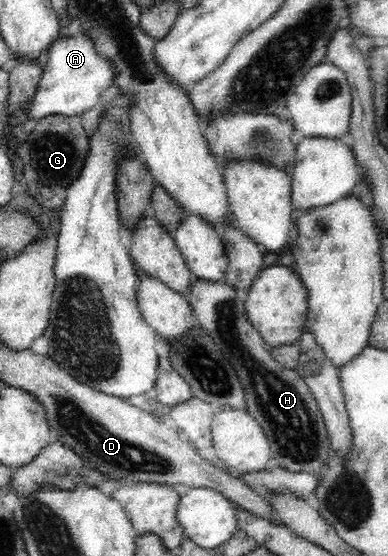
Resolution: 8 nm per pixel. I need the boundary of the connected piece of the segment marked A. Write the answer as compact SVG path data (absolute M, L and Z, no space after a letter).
M85 35L62 37L50 45L48 56L47 66L37 83L37 91L31 96L31 117L35 120L48 115L80 116L93 109L99 101L99 95L112 87L114 65L109 58L97 54L93 38Z

